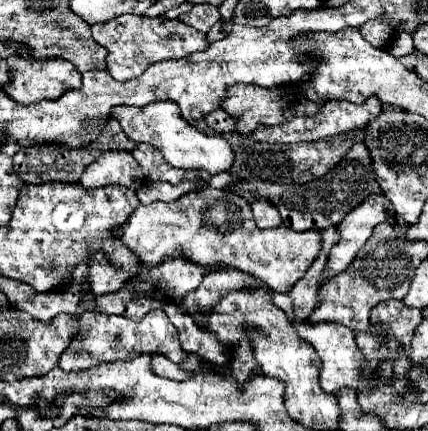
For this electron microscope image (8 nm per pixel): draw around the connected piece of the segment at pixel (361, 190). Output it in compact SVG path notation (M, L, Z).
M358 141L352 145L352 149L346 153L346 157L324 177L304 183L304 185L278 185L278 183L262 183L254 179L242 181L238 187L232 187L236 193L246 197L248 201L266 197L270 199L280 215L284 225L296 231L308 231L308 229L328 229L332 225L338 225L346 213L356 209L360 201L366 201L372 193L382 193L374 173L372 173L372 157L368 153L368 147L364 141Z

